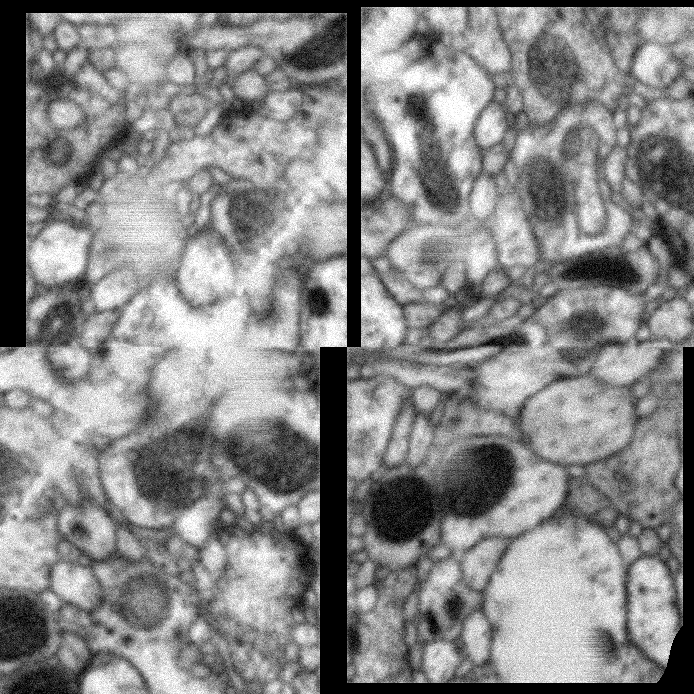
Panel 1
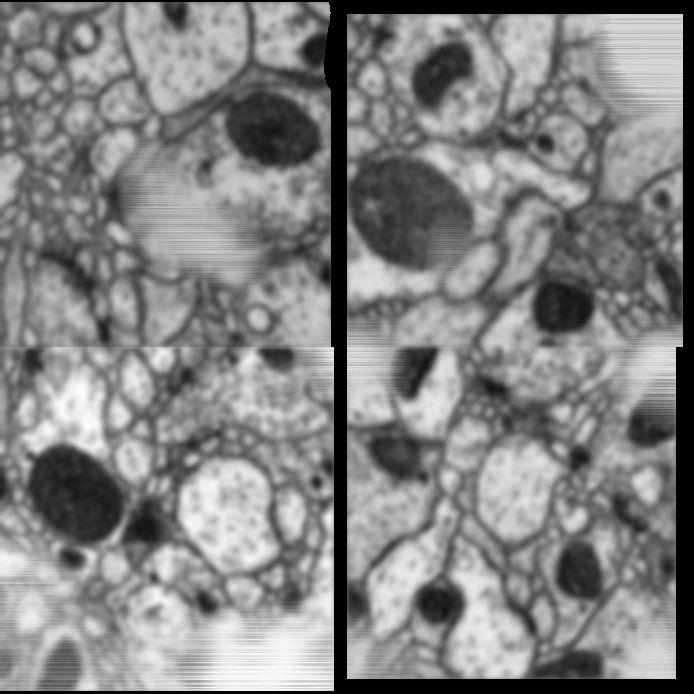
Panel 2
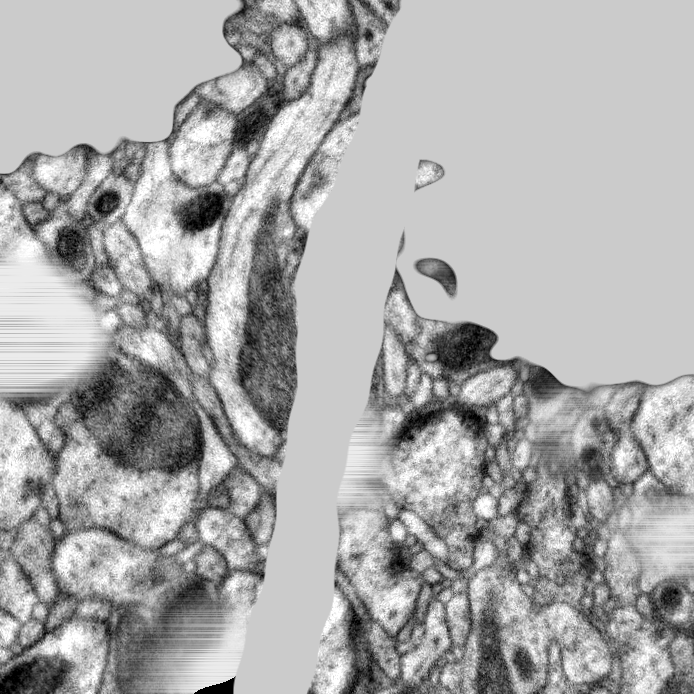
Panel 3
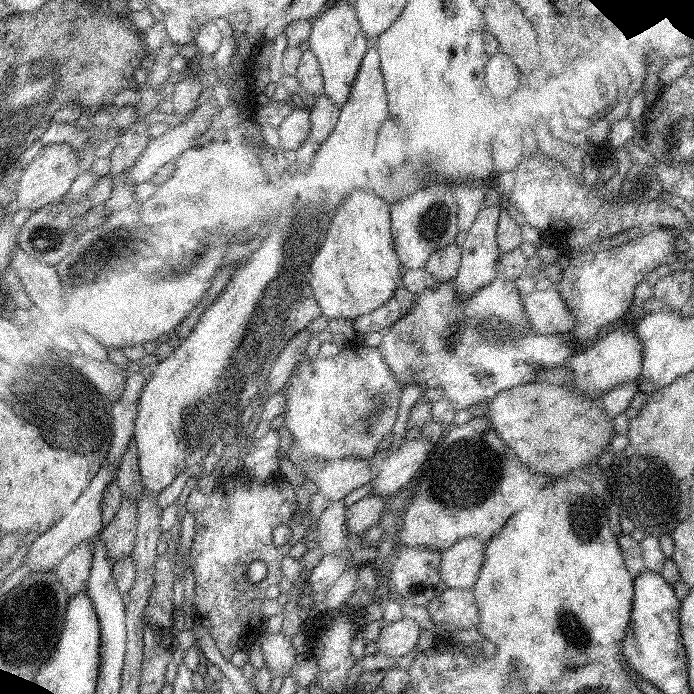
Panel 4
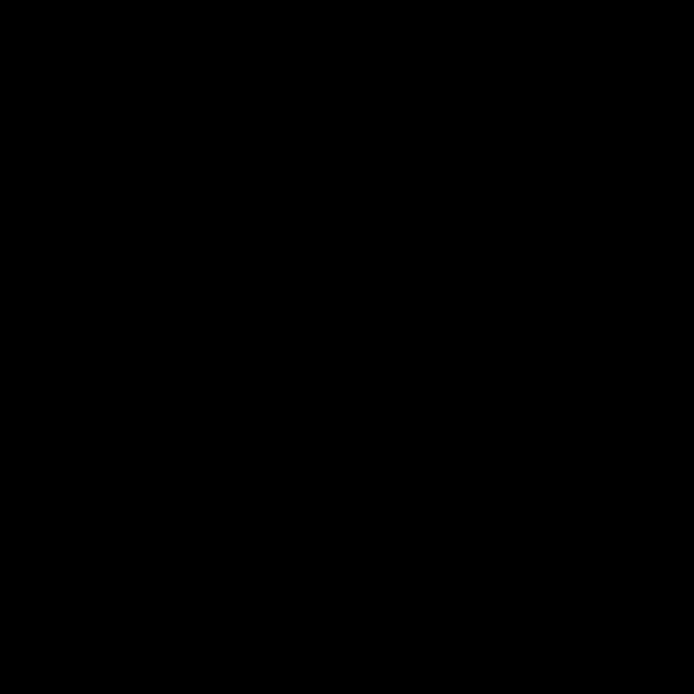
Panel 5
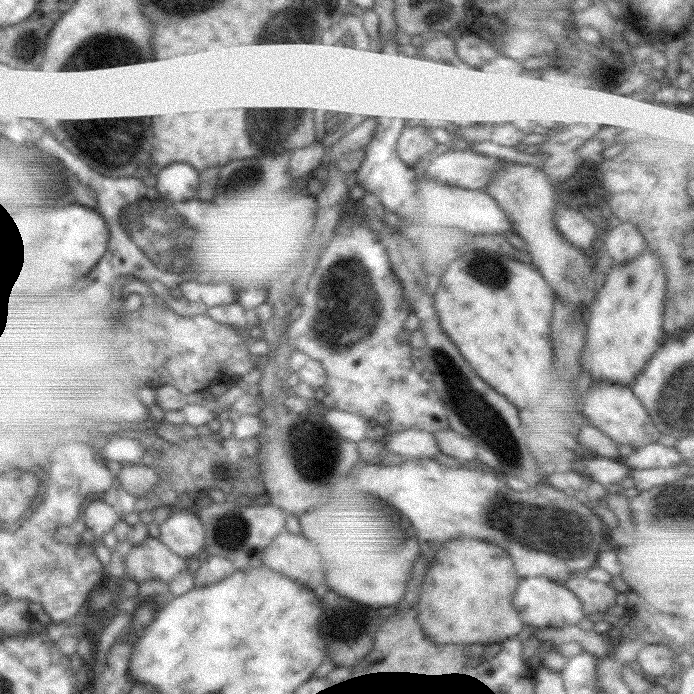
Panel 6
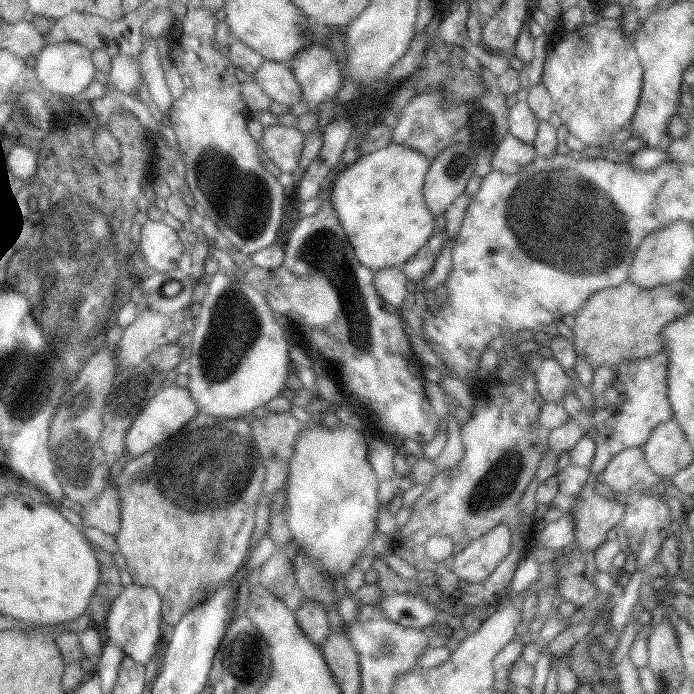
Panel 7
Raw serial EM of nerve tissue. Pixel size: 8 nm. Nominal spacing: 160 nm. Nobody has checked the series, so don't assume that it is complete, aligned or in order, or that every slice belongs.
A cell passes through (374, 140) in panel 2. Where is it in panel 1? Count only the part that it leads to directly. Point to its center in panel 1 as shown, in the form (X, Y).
(400, 290)

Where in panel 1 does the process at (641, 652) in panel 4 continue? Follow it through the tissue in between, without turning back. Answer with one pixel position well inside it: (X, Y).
(652, 620)

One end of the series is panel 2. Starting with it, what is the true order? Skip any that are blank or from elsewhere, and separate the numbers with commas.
2, 7, 4, 3, 1, 6

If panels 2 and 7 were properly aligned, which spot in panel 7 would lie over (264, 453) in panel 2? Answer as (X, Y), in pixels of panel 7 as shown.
(424, 142)

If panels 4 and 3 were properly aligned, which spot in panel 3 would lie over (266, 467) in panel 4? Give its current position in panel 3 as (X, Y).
(439, 400)

